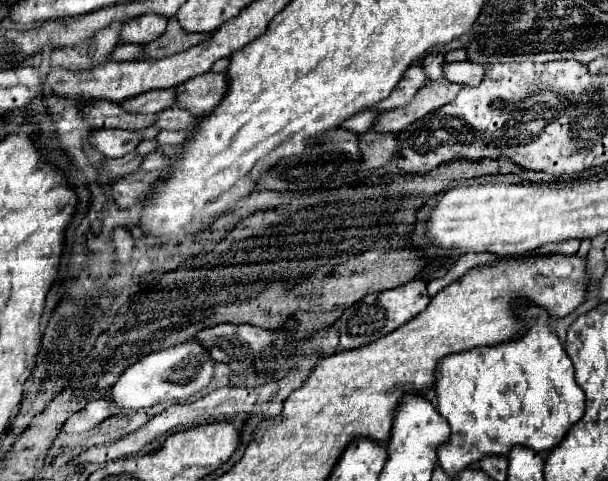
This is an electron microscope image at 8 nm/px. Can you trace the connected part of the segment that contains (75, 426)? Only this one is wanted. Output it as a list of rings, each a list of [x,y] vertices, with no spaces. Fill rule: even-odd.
[[[101,398],[101,400],[89,402],[81,412],[77,412],[77,414],[67,418],[67,422],[63,426],[63,432],[67,432],[67,434],[87,432],[87,430],[95,428],[99,422],[103,422],[105,418],[109,418],[115,412],[117,410],[111,406],[109,398]]]

